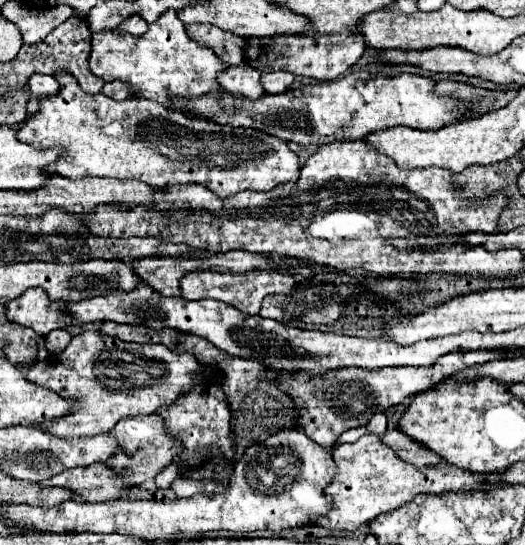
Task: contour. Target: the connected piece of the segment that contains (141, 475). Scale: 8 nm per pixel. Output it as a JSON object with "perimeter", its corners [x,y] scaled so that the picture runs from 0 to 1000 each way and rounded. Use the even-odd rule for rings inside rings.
{"perimeter":[[[293,758],[232,769],[221,776],[221,783],[210,791],[210,798],[221,802],[225,828],[198,850],[229,872],[236,872],[236,864],[240,864],[244,872],[236,875],[236,886],[244,894],[248,890],[263,894],[274,883],[293,879],[324,850],[324,842],[343,828],[343,809],[335,809],[335,806],[320,802],[320,794],[312,794],[312,776]]]}

